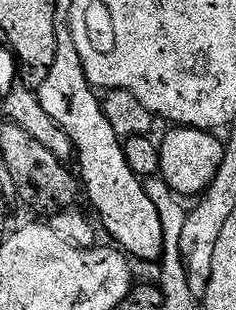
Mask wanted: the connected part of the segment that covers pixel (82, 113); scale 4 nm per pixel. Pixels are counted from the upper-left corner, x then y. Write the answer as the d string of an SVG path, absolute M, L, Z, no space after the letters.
M68 21L57 23L57 55L55 68L51 76L39 91L39 97L47 116L55 120L71 136L74 151L81 154L79 178L87 191L87 198L93 201L97 214L101 217L100 225L114 238L122 251L158 249L159 233L163 230L159 211L151 204L145 184L127 164L127 156L122 139L118 138L115 128L105 115L105 107L98 91L90 86L85 78L83 60L75 48L73 33L69 31Z

